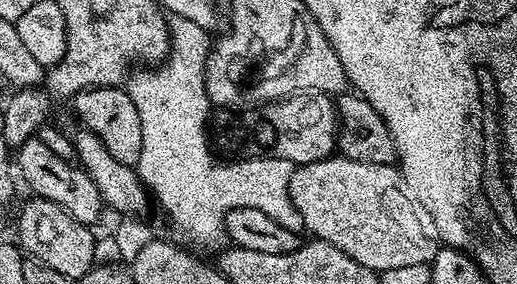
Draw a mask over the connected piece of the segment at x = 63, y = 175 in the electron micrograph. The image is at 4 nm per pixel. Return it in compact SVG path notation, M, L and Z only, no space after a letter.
M37 136L17 147L16 170L21 181L22 178L26 181L31 195L52 200L52 204L64 208L64 212L68 212L68 216L72 216L72 220L80 224L93 227L94 221L101 216L102 210L104 211L104 203L100 196L100 188L96 188L96 180L92 180L92 176L88 176L88 172L83 170L81 165L60 160L60 156L56 156L56 152L51 152L44 145L44 140L40 140Z

